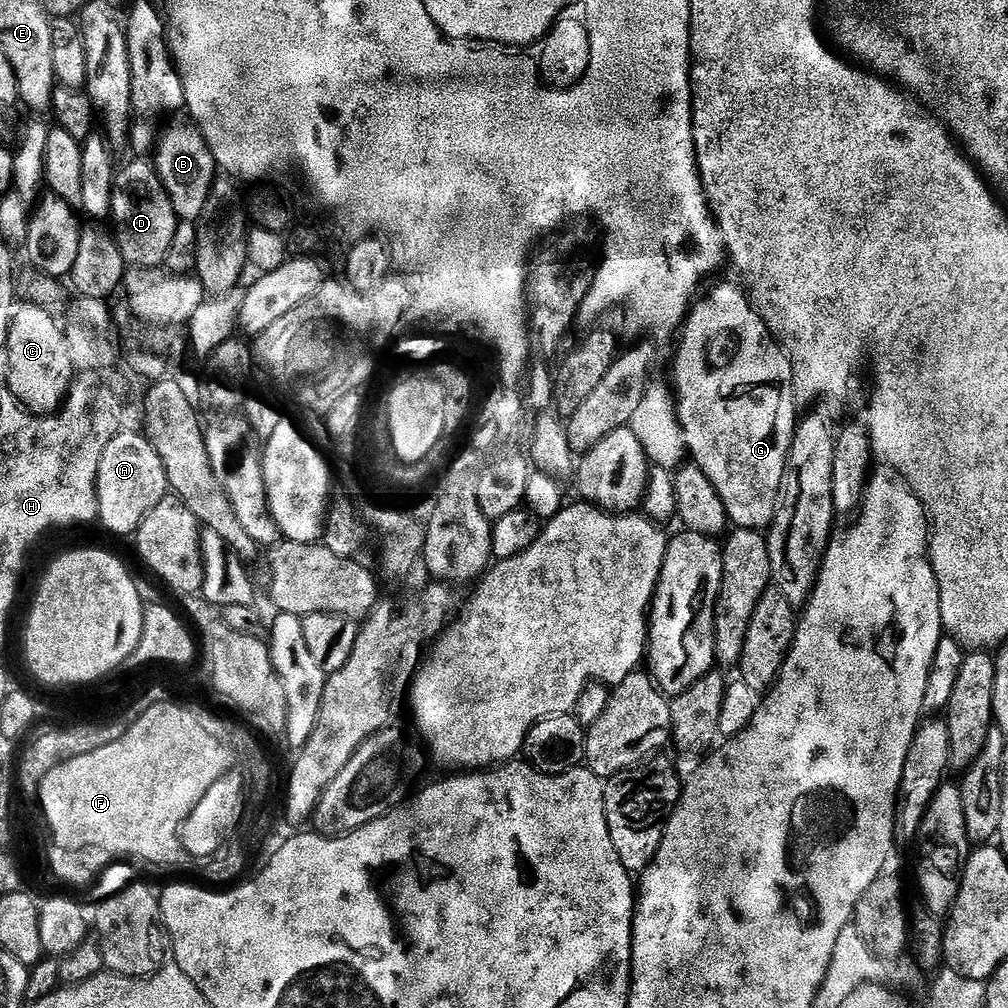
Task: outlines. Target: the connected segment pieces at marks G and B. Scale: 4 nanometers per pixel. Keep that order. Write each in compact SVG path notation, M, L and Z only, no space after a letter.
M720 284L701 304L699 301L691 309L683 329L684 344L696 348L696 352L686 348L679 350L672 384L685 447L693 463L716 488L729 521L735 527L764 530L774 521L780 491L788 473L790 450L798 425L798 401L787 352L770 335L749 297L741 289L740 292L728 284Z
M183 119L174 121L163 133L159 133L154 147L156 158L153 158L152 164L174 206L177 219L195 223L203 217L211 189L215 185L215 153L205 142L201 127L189 119Z

